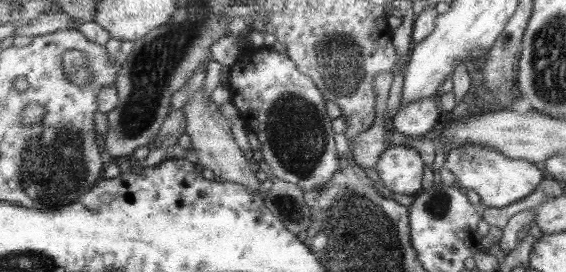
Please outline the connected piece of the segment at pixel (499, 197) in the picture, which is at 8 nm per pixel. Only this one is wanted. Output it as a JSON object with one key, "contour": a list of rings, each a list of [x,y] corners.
{"contour":[[[475,142],[462,143],[452,148],[444,157],[445,166],[453,174],[456,182],[463,188],[473,190],[478,194],[481,207],[501,208],[512,202],[525,198],[543,180],[543,174],[529,164],[525,159],[517,160],[505,158],[491,146],[479,146]]]}

